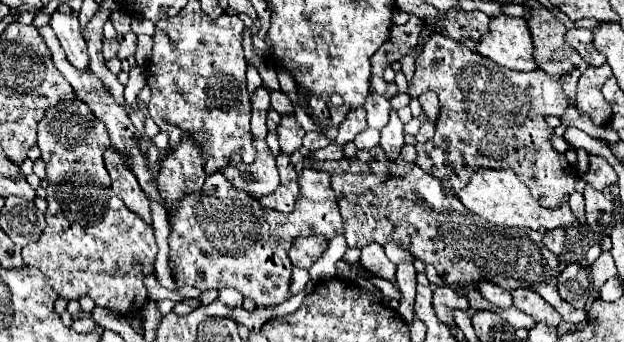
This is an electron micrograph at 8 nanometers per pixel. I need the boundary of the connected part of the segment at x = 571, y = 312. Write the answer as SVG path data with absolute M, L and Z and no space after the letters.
M372 147L368 151L358 151L352 159L340 159L340 161L316 161L308 159L304 167L312 167L318 171L330 173L330 183L336 193L340 213L344 219L346 229L346 241L348 247L366 247L368 243L380 243L386 245L394 241L402 249L408 249L416 259L422 259L424 263L430 263L436 267L438 275L448 285L476 285L480 281L496 283L498 287L504 287L504 291L514 289L532 289L538 295L542 295L560 315L566 323L580 325L588 321L588 313L584 309L572 307L568 301L560 299L558 295L558 275L560 275L560 257L554 255L550 249L544 247L542 237L546 231L532 231L524 227L496 227L484 219L480 219L476 213L468 211L456 195L450 195L442 189L440 179L434 179L426 175L418 165L406 163L406 161L388 161L384 151L380 147Z

